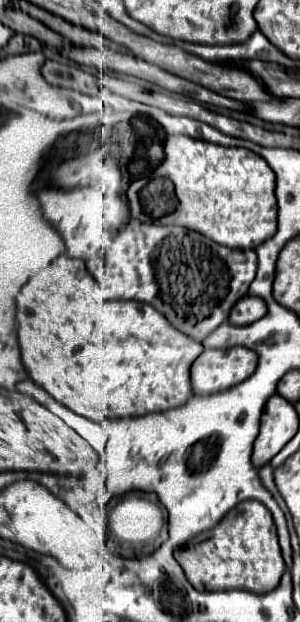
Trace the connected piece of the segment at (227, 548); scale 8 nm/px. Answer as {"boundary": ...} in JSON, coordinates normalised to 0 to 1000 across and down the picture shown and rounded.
{"boundary":[[[860,805],[793,809],[680,870],[627,870],[580,886],[580,899],[620,921],[653,950],[813,947],[833,953],[900,953],[927,944],[947,921],[927,860],[900,822]]]}

